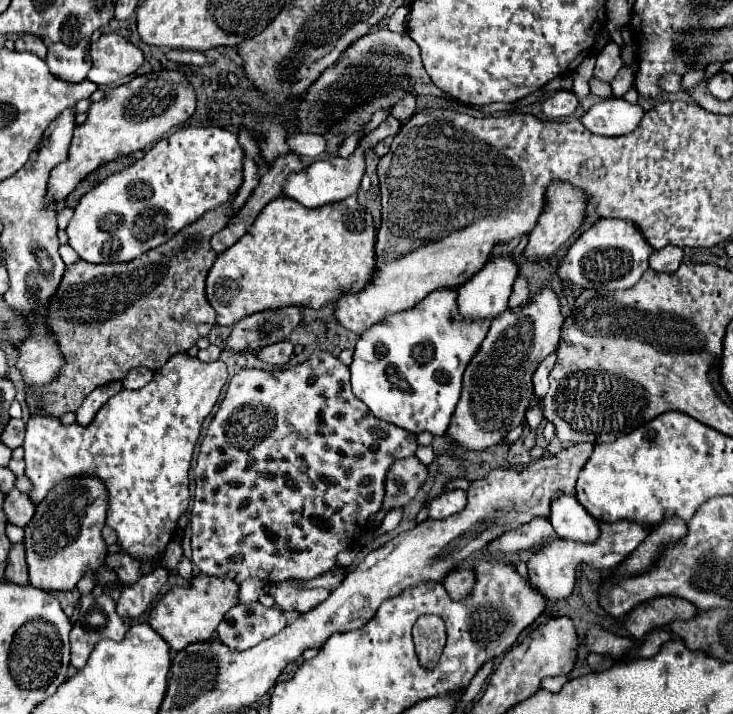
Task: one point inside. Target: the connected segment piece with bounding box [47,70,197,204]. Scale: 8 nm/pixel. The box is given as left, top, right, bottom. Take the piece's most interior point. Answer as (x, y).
(130, 117)

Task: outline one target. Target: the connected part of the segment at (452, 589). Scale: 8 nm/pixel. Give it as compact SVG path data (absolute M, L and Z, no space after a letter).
M459 568L459 570L451 570L445 578L443 578L443 588L447 590L451 600L461 600L471 592L471 586L475 584L475 576L469 568Z

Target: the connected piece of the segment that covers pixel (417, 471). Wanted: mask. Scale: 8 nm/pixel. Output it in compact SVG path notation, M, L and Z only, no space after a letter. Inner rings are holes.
M415 456L393 462L385 476L383 506L377 514L371 516L371 522L379 526L389 510L403 508L409 500L413 500L423 482L427 480L427 476L429 476L427 466L423 466Z

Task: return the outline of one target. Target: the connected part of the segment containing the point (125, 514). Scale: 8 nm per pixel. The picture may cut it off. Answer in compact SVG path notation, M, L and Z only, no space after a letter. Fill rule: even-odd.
M175 354L173 358L169 358L169 362L155 372L155 378L139 388L139 390L121 390L119 394L113 396L113 402L107 402L103 408L101 408L101 418L93 418L93 422L89 426L79 426L79 424L69 424L69 426L63 426L57 418L51 418L51 416L31 416L31 420L27 422L27 432L25 432L25 442L23 442L23 450L25 450L25 464L27 464L27 470L25 474L29 476L29 480L33 482L33 490L29 494L31 502L39 504L47 490L51 490L51 486L59 484L61 480L65 478L73 478L73 476L79 476L79 474L97 474L105 484L107 484L107 490L109 490L109 512L107 512L107 526L111 526L117 536L119 536L119 546L121 546L121 552L125 554L131 554L133 558L139 558L141 562L149 560L149 558L157 558L159 552L169 544L169 540L173 538L173 532L177 528L177 520L185 514L187 506L189 506L189 466L191 466L191 456L193 456L193 448L197 444L197 438L201 434L201 424L203 420L207 418L207 414L213 410L219 394L221 394L221 388L225 386L227 382L227 366L221 362L221 360L215 360L215 362L201 362L199 358L191 358L187 354Z

